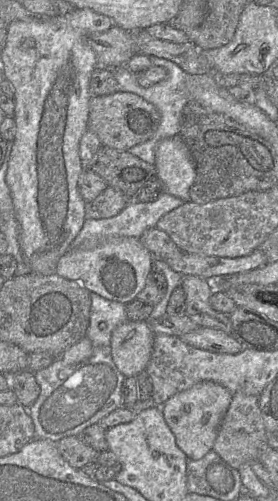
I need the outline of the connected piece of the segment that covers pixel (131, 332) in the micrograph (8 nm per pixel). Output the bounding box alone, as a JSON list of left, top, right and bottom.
[111,321,155,377]

